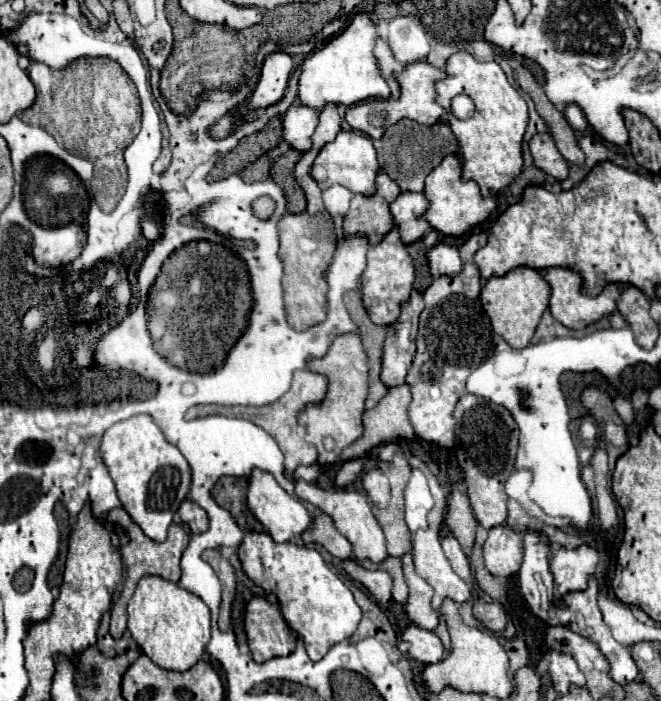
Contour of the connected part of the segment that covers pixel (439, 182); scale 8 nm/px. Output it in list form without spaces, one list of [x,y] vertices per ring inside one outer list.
[[[452,154],[448,158],[444,158],[440,162],[440,166],[436,166],[428,176],[426,176],[426,188],[424,188],[424,196],[428,198],[430,206],[424,212],[424,220],[428,220],[428,224],[432,228],[436,228],[442,234],[450,234],[450,236],[462,236],[466,234],[470,228],[478,226],[480,222],[484,222],[488,218],[488,214],[496,208],[496,198],[484,198],[480,194],[480,188],[476,182],[468,180],[464,182],[460,178],[462,172],[462,160],[460,156]]]

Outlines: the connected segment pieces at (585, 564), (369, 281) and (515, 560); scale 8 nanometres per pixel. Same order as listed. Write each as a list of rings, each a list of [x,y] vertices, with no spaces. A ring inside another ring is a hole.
[[[582,544],[572,550],[568,548],[556,550],[550,560],[556,600],[560,600],[566,592],[584,590],[588,586],[588,578],[596,570],[596,564],[598,564],[598,552],[588,544]]]
[[[396,226],[382,238],[380,244],[370,246],[366,254],[366,270],[360,278],[360,292],[364,308],[370,316],[370,320],[378,326],[388,326],[396,322],[400,316],[400,306],[408,300],[412,284],[414,284],[414,264],[412,258],[406,252],[406,246],[402,244]]]
[[[508,524],[494,526],[484,542],[484,562],[498,578],[516,574],[522,562],[522,534]]]

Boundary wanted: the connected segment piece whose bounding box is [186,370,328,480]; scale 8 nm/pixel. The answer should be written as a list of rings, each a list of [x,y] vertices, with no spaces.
[[[296,370],[290,390],[280,400],[276,400],[274,404],[266,404],[262,408],[254,408],[254,406],[192,406],[186,412],[186,418],[192,420],[192,418],[200,418],[200,416],[210,416],[210,414],[222,414],[222,416],[232,414],[232,416],[242,416],[246,420],[252,420],[254,424],[264,428],[278,442],[278,446],[280,446],[280,450],[284,454],[284,476],[292,480],[292,474],[294,474],[296,466],[300,466],[300,464],[304,464],[304,466],[316,464],[318,452],[300,434],[296,434],[298,432],[296,418],[298,418],[298,412],[302,410],[304,404],[312,402],[312,400],[320,402],[324,398],[326,384],[328,384],[328,380],[322,374],[316,374],[316,372],[310,372],[310,370]]]

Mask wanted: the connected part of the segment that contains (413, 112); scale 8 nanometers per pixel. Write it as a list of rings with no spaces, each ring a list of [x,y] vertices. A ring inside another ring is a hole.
[[[428,62],[408,64],[400,74],[394,74],[394,80],[400,84],[400,98],[394,102],[382,102],[382,113],[396,122],[410,118],[414,122],[432,126],[444,114],[434,100],[434,84],[440,78],[444,78],[444,70],[434,68]]]

